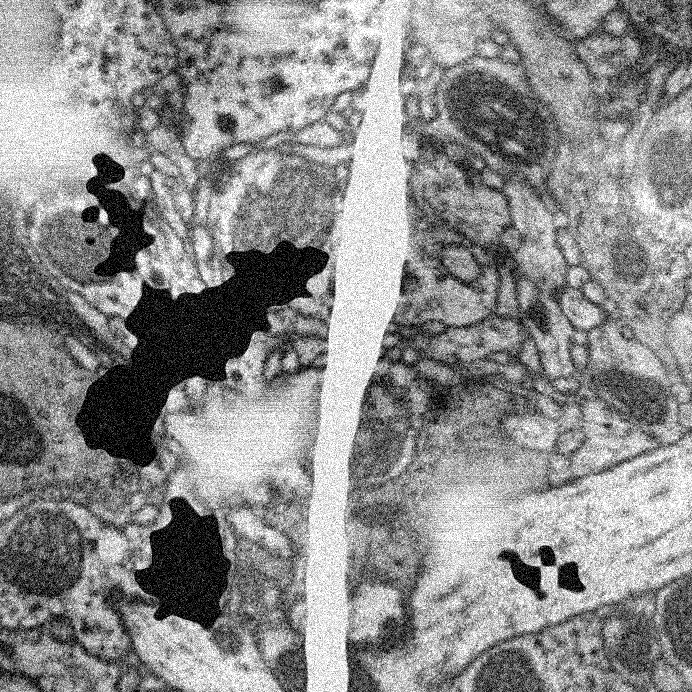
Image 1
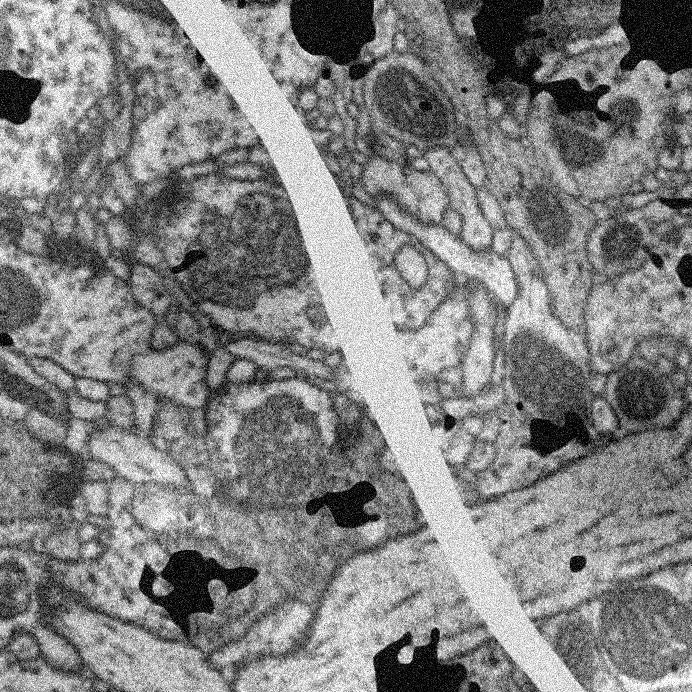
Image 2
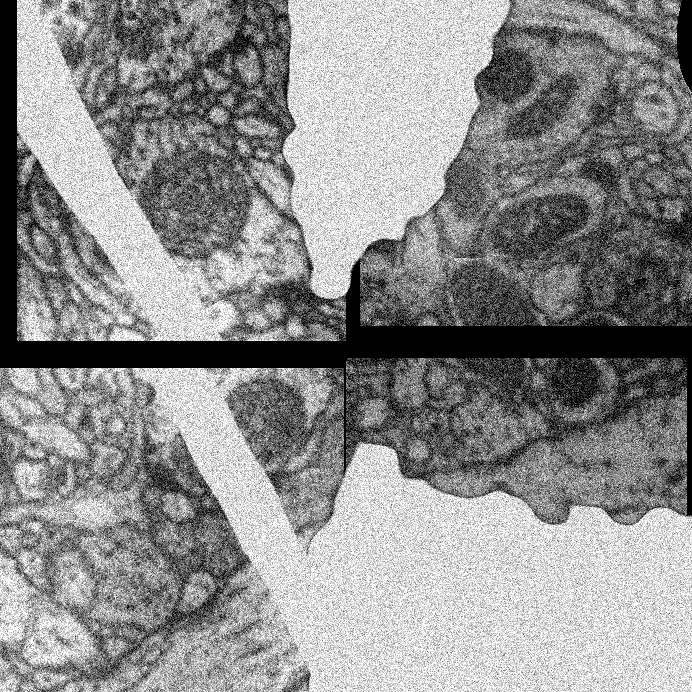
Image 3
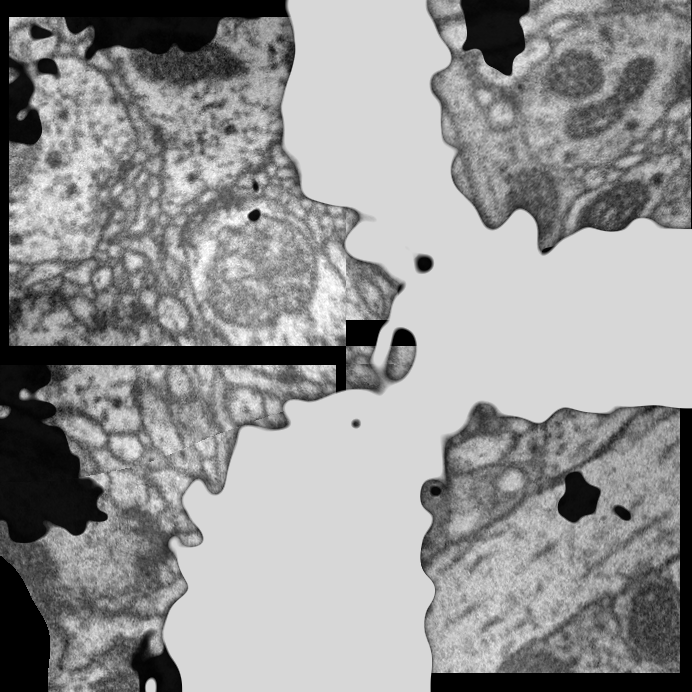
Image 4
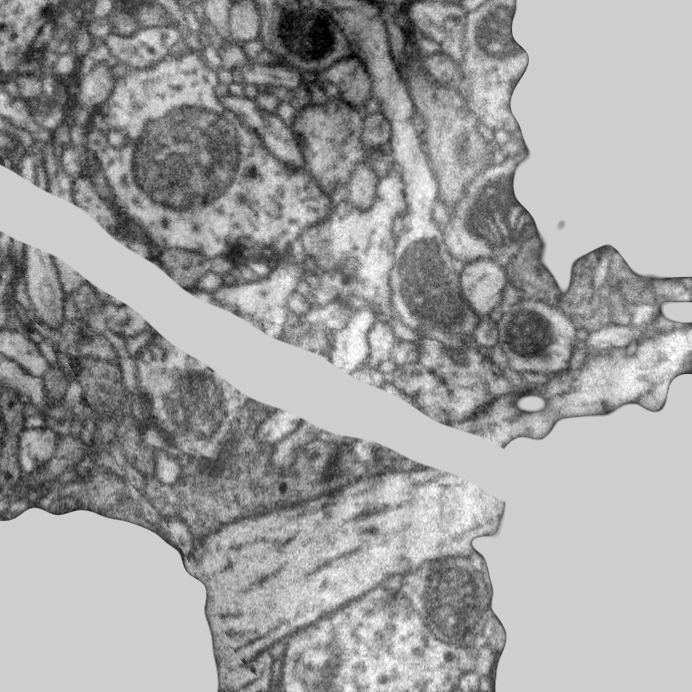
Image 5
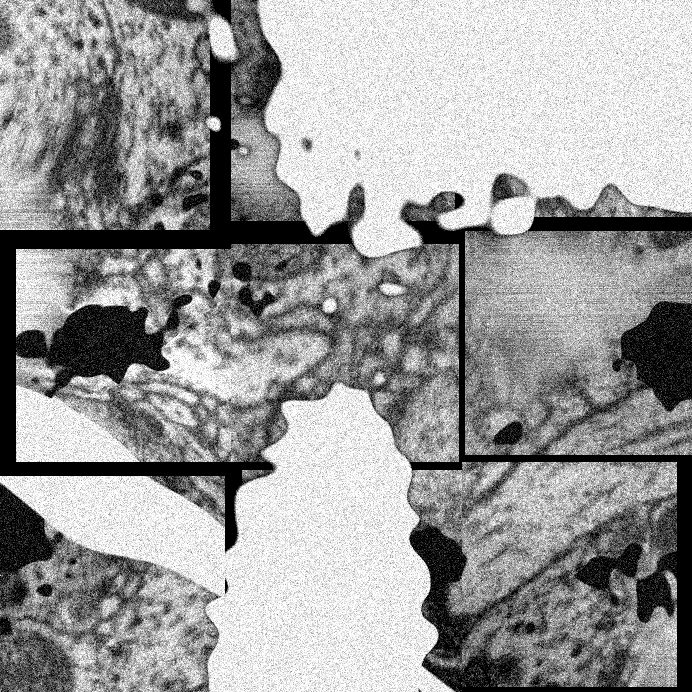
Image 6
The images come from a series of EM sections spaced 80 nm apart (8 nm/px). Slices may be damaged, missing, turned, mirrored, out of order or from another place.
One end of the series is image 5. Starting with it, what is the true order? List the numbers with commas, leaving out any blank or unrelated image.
5, 3, 4, 2, 1, 6

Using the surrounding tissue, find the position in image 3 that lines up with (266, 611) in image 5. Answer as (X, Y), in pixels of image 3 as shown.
(286, 647)

